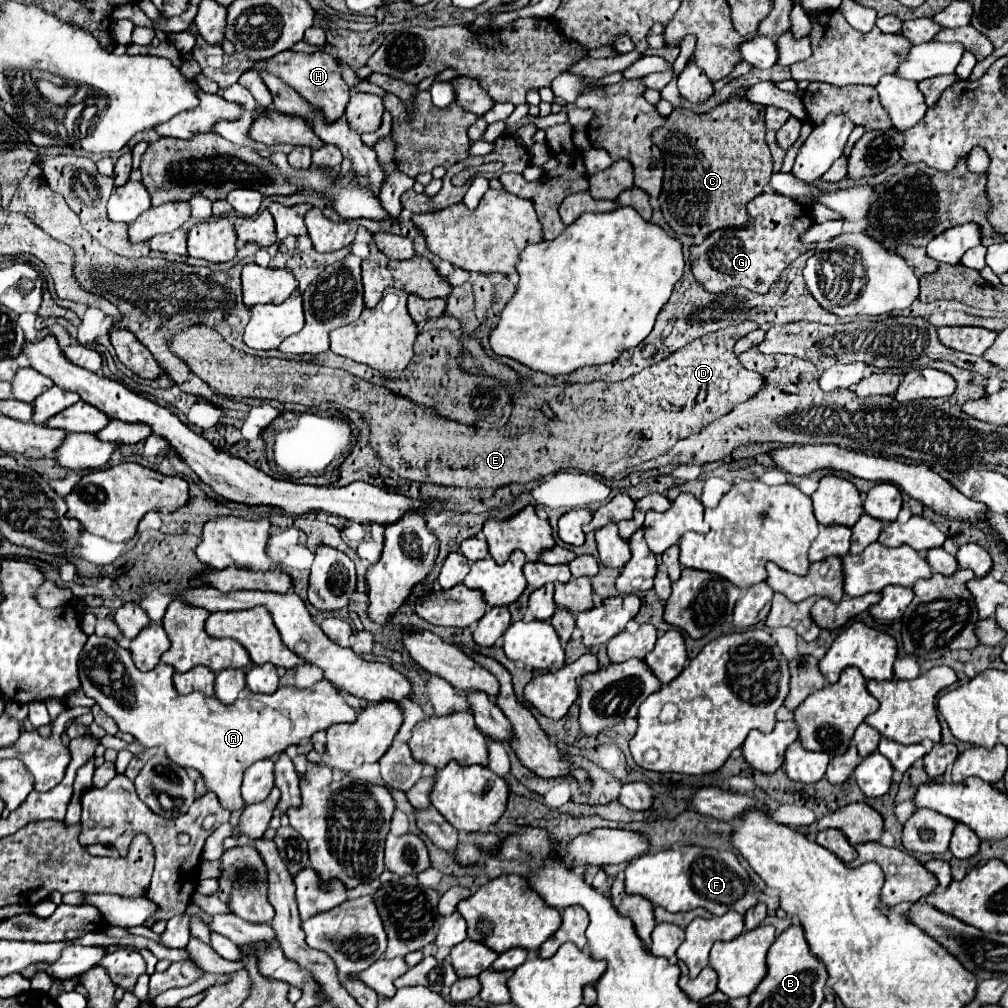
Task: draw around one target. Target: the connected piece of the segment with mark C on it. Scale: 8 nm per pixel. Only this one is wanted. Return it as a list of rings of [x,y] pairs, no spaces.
[[[738,90],[730,100],[718,104],[706,114],[692,112],[690,108],[674,108],[666,118],[664,126],[652,132],[652,142],[662,150],[664,156],[664,186],[658,196],[658,204],[666,222],[678,234],[690,236],[708,236],[720,228],[742,228],[750,222],[746,204],[752,202],[760,192],[766,192],[770,186],[772,154],[766,144],[766,126],[764,126],[766,106],[754,104],[746,98],[746,90]]]

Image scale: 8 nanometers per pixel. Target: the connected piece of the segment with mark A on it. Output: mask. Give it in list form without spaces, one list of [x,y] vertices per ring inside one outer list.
[[[88,636],[80,652],[80,682],[86,696],[94,698],[96,704],[116,720],[120,732],[132,734],[142,746],[158,746],[164,748],[168,758],[182,768],[196,768],[204,776],[208,788],[218,794],[220,802],[228,810],[244,808],[240,798],[240,782],[244,770],[262,758],[270,758],[274,754],[282,754],[290,744],[300,744],[308,740],[314,732],[326,730],[338,722],[352,722],[356,720],[356,712],[344,702],[338,690],[322,680],[312,688],[294,688],[282,686],[274,694],[248,694],[246,698],[238,698],[234,704],[222,704],[215,696],[205,697],[200,692],[180,695],[172,684],[174,668],[170,664],[158,664],[154,670],[142,672],[136,668],[130,650],[116,644],[116,640],[108,636]]]

